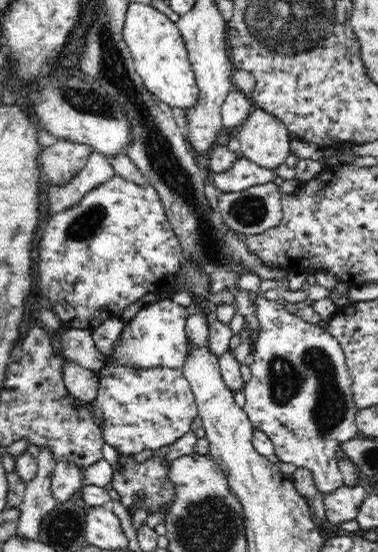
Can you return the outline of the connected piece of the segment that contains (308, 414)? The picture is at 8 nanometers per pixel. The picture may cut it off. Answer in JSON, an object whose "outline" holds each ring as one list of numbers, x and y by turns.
{"outline":[[262,297,257,319,260,334,255,342,254,362,250,379,244,383,246,397,243,411,248,415,254,429,266,433,273,442,280,462,291,462,298,467,308,468,312,473,317,490,322,494,332,494,336,488,344,486,342,473,337,462,342,458,341,444,358,434,355,414,359,409,352,396,352,379,345,363,341,344,326,332,324,323,310,324,284,309,281,300,270,301]]}

